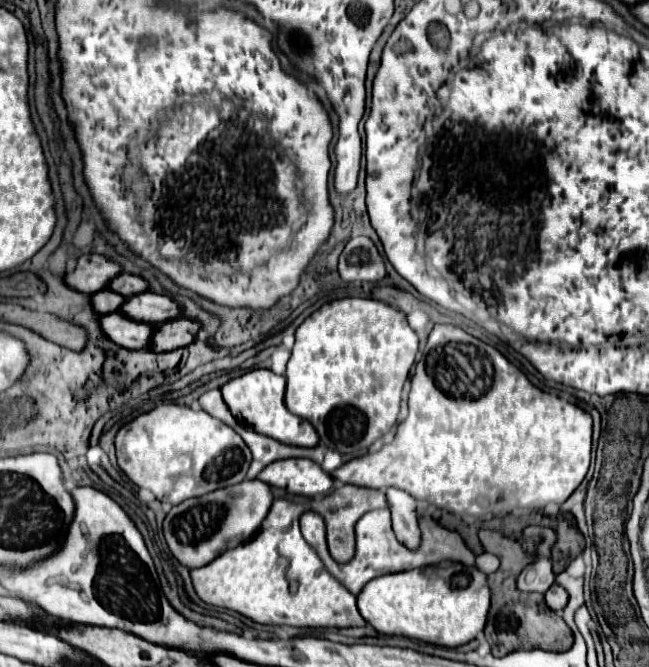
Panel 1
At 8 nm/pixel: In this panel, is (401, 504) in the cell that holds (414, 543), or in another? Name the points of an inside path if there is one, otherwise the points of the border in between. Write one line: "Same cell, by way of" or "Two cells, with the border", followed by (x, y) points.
Same cell, by way of (413, 533)

